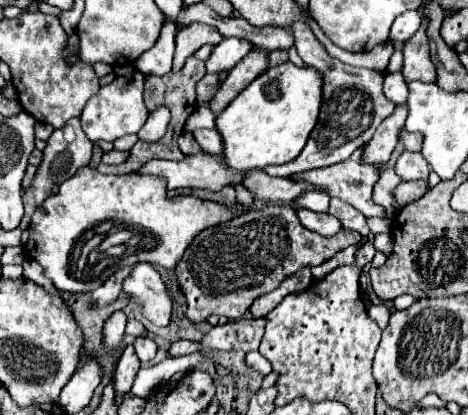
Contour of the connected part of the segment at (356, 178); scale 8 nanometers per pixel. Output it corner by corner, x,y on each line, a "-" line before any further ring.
357,149
347,161
331,165
331,167
323,167
323,169
311,169
305,173
297,173
293,177
305,179
311,185
317,185
319,189
327,189
327,193
331,197
339,197
343,201
347,201
349,205
353,205
355,209
359,209
365,217
385,217
385,209
381,209
381,205
377,205
372,199
373,185
379,179
379,169
373,165
363,165
361,163
361,149

